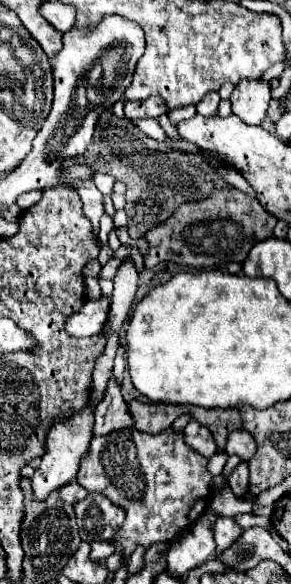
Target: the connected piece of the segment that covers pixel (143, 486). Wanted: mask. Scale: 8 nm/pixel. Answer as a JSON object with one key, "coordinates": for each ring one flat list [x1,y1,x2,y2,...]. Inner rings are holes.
{"coordinates":[[125,428,111,432,107,436,93,436,91,440,91,452,85,456,81,470,77,474,77,482,89,490,99,492,107,496,113,504,121,506,127,512,125,522,117,530,111,541,95,541,91,543,91,556,93,560,105,562,107,556,111,556,117,546,121,546,121,556,131,556,137,544,143,544,149,548,155,542,171,542,175,536,181,536,185,530,191,530,191,526,197,522,197,518,203,514,203,510,209,504,209,484,211,474,207,472,207,460,197,454,191,446,185,444,183,432,175,432,173,428,167,428,159,434,147,434,135,428]]}

